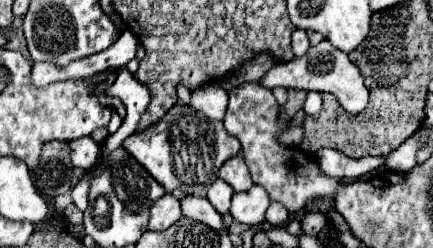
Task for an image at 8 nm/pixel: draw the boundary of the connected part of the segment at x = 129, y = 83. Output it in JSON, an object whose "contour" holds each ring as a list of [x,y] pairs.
{"contour":[[[126,67],[116,77],[116,81],[110,87],[108,95],[110,97],[118,97],[124,103],[126,117],[124,117],[120,129],[114,135],[108,135],[108,139],[102,143],[102,155],[100,157],[106,157],[110,151],[118,149],[122,145],[122,141],[126,137],[130,137],[138,129],[138,121],[140,121],[142,113],[148,109],[148,105],[152,101],[148,85],[140,83],[138,79],[134,79],[132,73]]]}

